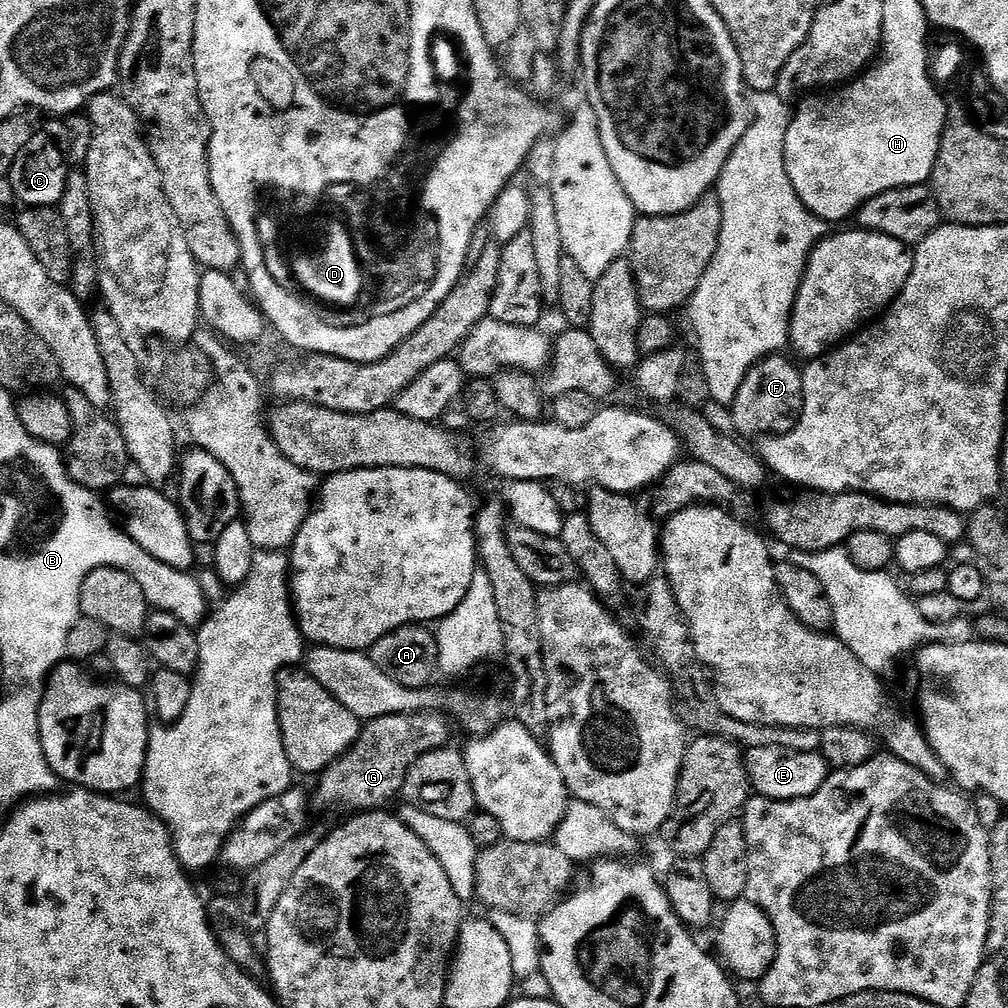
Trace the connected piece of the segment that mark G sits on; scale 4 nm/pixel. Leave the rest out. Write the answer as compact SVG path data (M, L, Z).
M433 710L386 714L367 721L350 750L343 752L329 768L319 773L317 780L320 781L316 784L316 796L314 792L311 797L311 807L321 808L324 812L331 808L345 808L348 814L387 809L388 803L403 793L406 774L414 762L418 762L422 754L430 754L449 743L449 717L439 716L438 713Z

